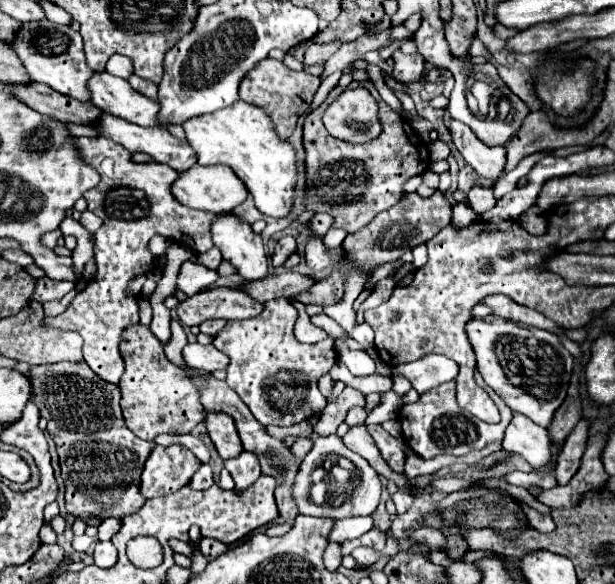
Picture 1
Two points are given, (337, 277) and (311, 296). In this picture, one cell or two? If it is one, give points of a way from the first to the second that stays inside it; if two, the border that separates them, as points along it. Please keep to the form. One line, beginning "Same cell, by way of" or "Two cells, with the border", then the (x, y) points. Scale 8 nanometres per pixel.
Same cell, by way of (324, 289)

